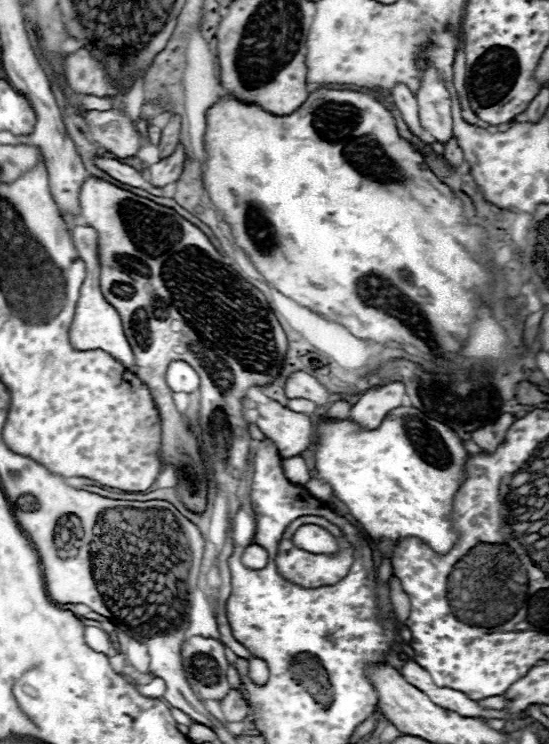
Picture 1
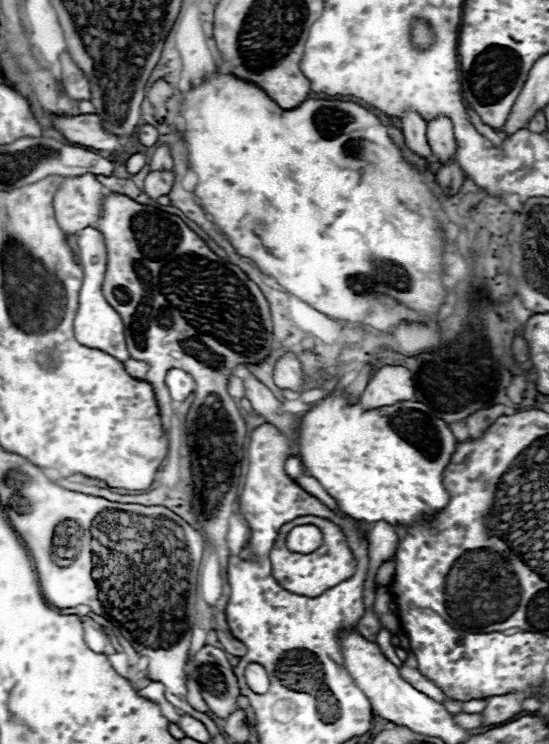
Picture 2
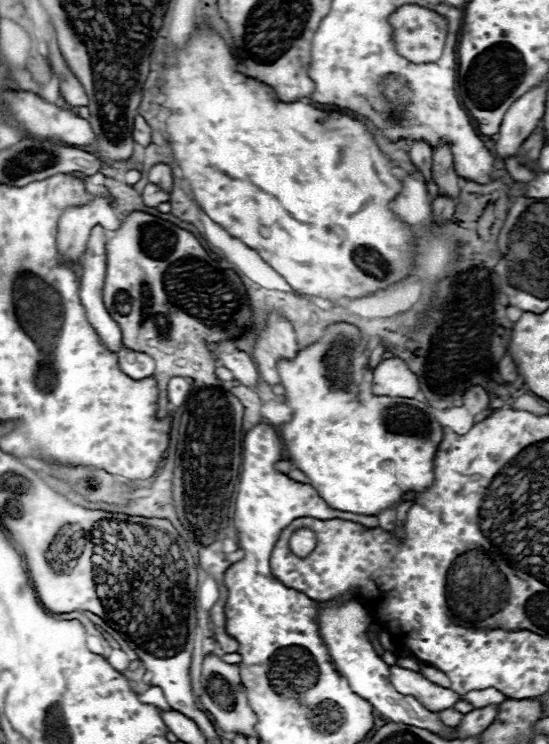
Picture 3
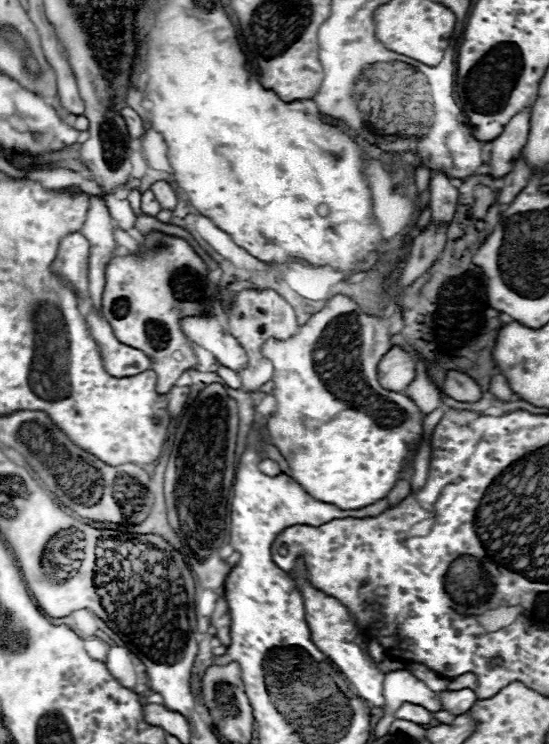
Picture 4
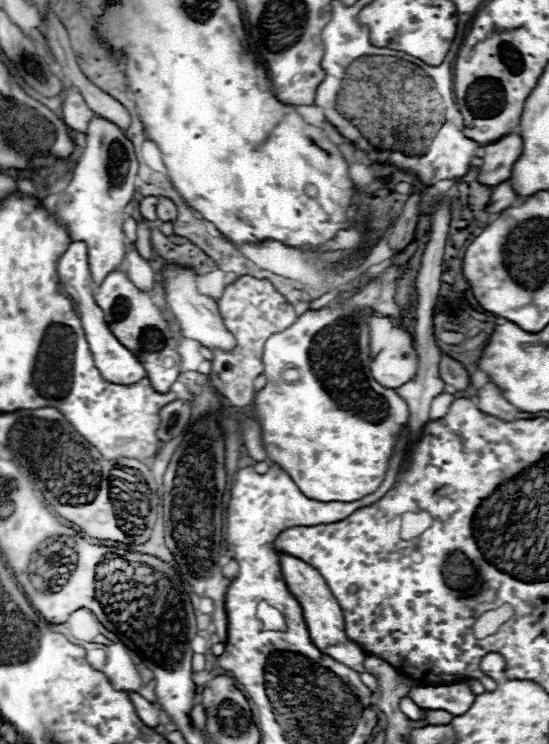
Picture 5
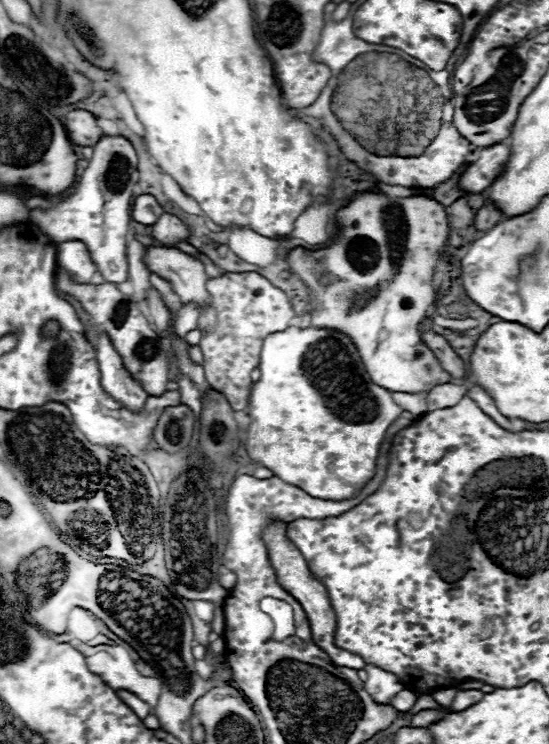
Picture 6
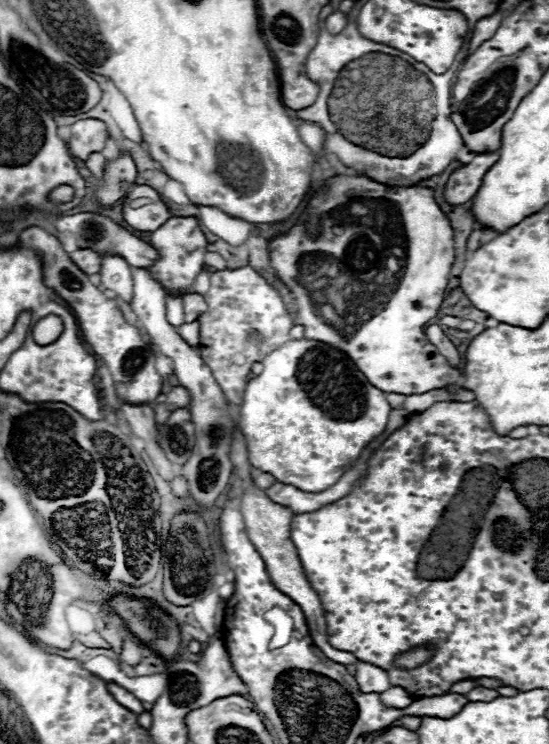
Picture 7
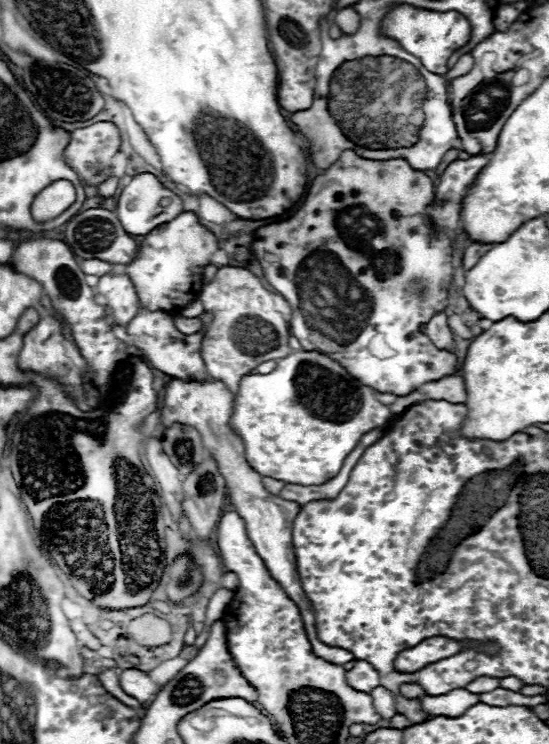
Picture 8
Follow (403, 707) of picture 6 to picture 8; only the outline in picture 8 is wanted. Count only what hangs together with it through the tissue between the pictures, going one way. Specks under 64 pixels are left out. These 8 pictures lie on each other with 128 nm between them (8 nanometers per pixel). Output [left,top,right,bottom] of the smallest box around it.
[370,686,396,718]

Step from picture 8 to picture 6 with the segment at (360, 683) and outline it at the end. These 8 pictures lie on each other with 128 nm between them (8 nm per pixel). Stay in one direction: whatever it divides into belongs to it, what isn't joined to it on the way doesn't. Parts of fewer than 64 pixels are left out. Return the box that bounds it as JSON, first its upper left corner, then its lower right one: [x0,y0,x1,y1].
[364,664,404,704]

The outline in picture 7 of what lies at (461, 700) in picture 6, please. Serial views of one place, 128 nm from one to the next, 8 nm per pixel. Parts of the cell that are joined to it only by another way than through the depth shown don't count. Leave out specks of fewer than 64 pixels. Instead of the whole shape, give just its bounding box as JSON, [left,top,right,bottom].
[466,688,500,702]

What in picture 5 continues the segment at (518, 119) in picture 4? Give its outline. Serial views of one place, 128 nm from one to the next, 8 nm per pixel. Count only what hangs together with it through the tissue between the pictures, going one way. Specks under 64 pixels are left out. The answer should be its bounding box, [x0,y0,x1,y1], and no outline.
[478,130,522,186]

